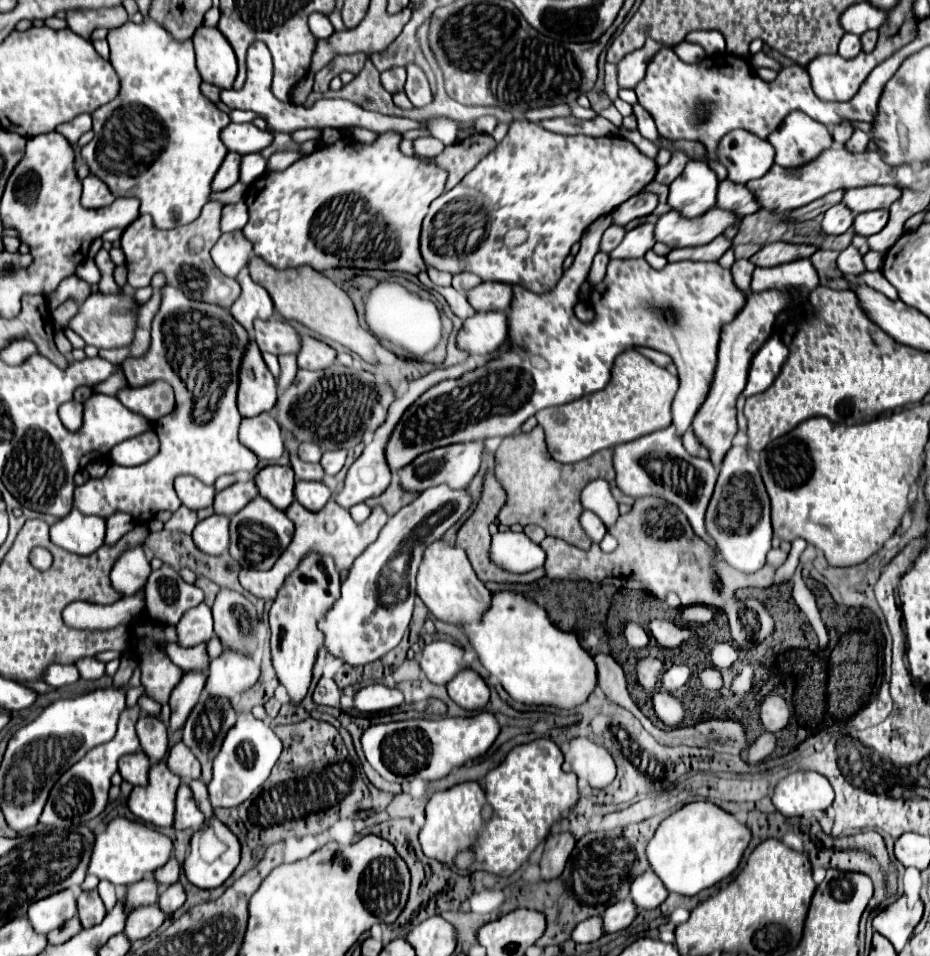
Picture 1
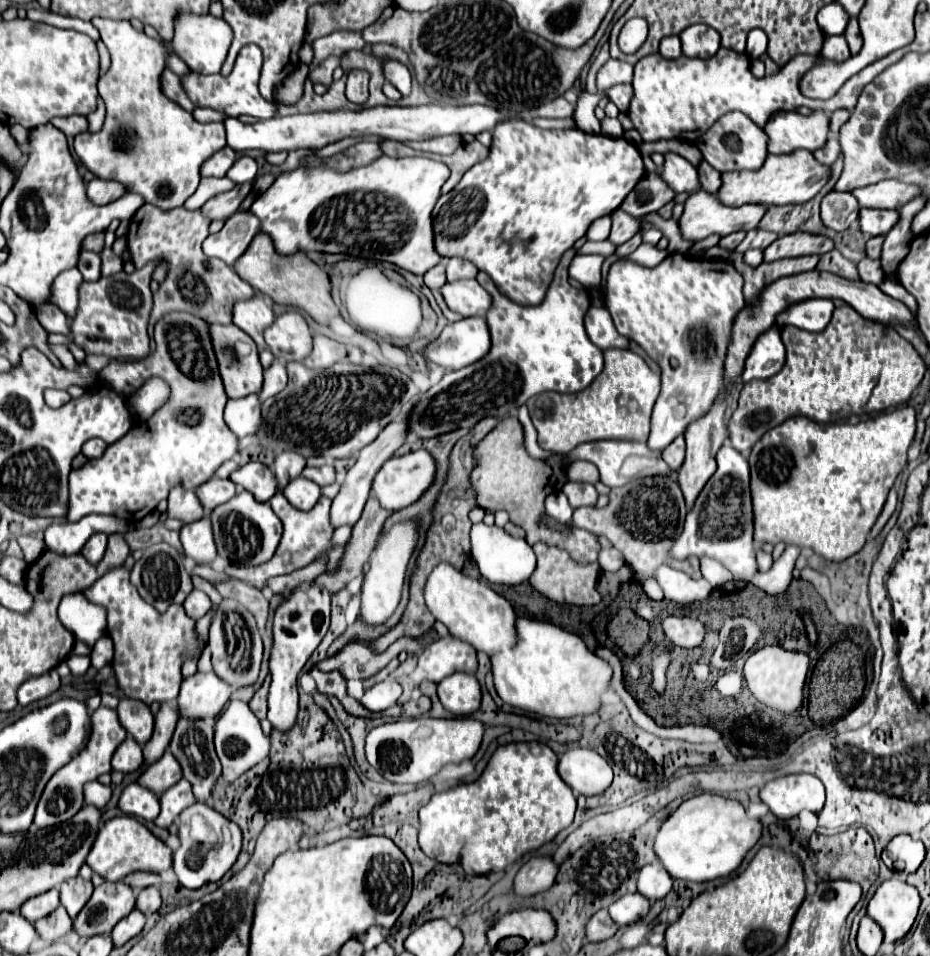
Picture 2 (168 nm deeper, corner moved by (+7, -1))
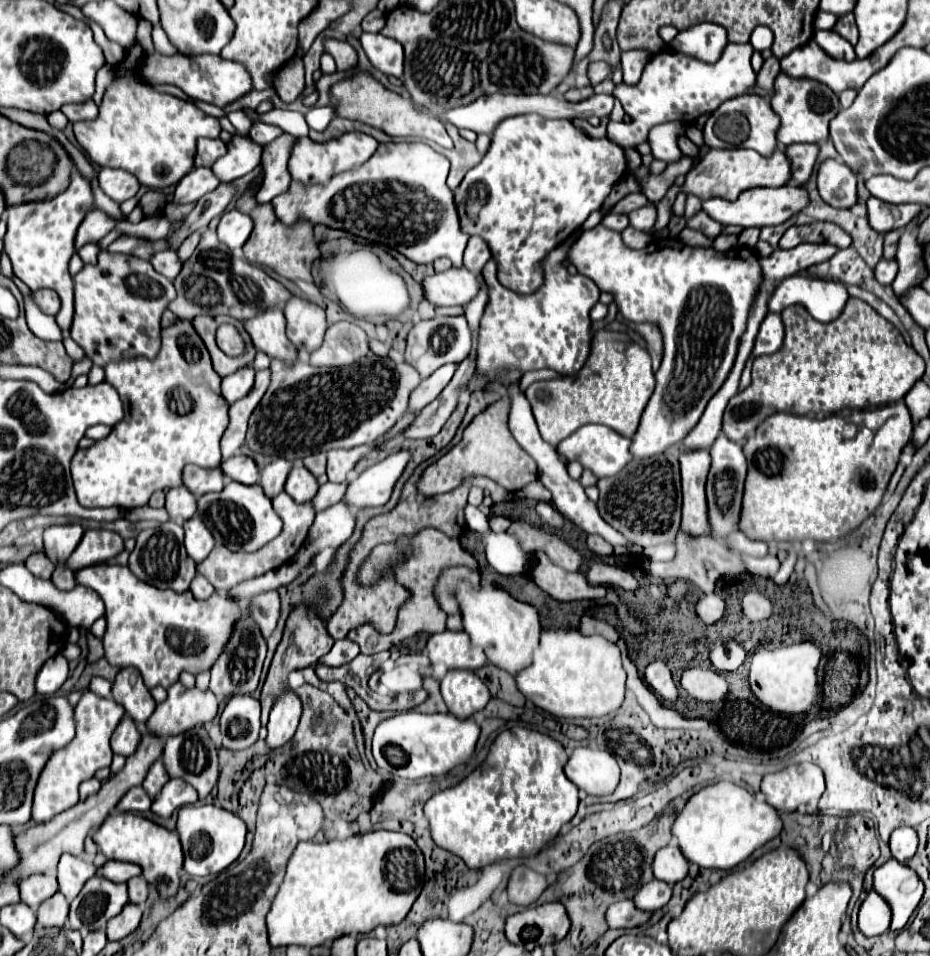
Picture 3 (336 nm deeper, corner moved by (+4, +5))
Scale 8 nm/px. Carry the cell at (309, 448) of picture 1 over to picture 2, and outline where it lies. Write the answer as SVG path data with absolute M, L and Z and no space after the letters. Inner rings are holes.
M281 453L277 455L275 463L273 463L273 473L277 479L277 487L285 489L287 483L295 477L301 475L301 471L305 469L305 457L297 455L297 453Z

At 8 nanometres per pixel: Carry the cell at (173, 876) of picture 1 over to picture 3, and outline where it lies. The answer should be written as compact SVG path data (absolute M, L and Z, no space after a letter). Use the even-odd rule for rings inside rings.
M108 861L102 869L100 869L102 877L114 881L114 883L126 883L132 877L142 875L140 867L134 863L122 863L122 861Z

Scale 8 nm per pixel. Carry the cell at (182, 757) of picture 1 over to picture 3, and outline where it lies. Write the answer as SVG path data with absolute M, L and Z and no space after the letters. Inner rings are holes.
M158 759L158 761L150 767L150 771L148 771L148 775L146 775L142 787L144 787L146 793L154 799L154 797L158 795L158 791L164 787L164 783L166 783L168 779L170 779L170 775L168 775L168 771L166 771L162 759Z

